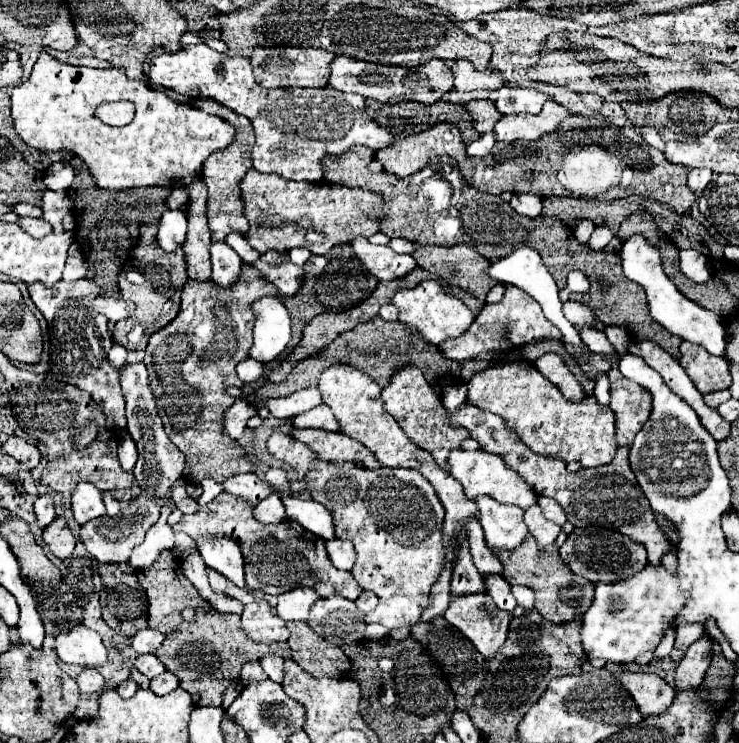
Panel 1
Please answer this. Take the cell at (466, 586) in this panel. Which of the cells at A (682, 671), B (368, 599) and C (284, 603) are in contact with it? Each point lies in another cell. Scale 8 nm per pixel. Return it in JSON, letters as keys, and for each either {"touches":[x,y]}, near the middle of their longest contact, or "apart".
{"A":"apart","B":"apart","C":"apart"}

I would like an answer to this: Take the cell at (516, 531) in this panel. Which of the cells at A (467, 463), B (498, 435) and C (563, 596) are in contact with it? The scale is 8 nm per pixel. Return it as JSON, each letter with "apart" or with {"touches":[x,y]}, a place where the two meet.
{"A":{"touches":[500,502]},"B":"apart","C":{"touches":[512,549]}}

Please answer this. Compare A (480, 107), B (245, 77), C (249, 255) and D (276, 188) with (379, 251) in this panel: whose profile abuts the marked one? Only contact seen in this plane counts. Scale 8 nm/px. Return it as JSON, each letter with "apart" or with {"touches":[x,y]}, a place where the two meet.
{"A":"apart","B":"apart","C":"apart","D":{"touches":[356,237]}}

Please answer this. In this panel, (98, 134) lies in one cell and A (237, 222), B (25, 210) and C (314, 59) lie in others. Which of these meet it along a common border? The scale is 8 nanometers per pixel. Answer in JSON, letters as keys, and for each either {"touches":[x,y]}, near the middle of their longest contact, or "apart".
{"A":{"touches":[220,118]},"B":"apart","C":"apart"}

